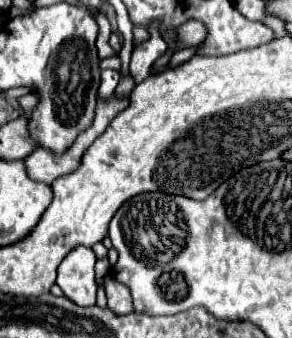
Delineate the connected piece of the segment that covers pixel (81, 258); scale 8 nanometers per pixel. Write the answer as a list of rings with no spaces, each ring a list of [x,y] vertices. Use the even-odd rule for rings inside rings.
[[[74,248],[58,266],[56,284],[62,288],[64,296],[76,304],[92,306],[96,302],[96,282],[94,282],[96,254],[92,248]]]

